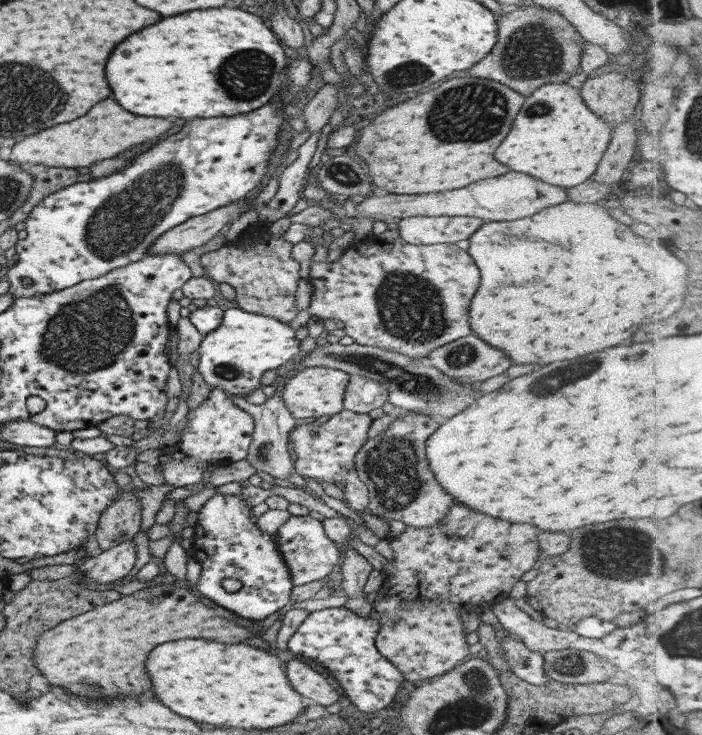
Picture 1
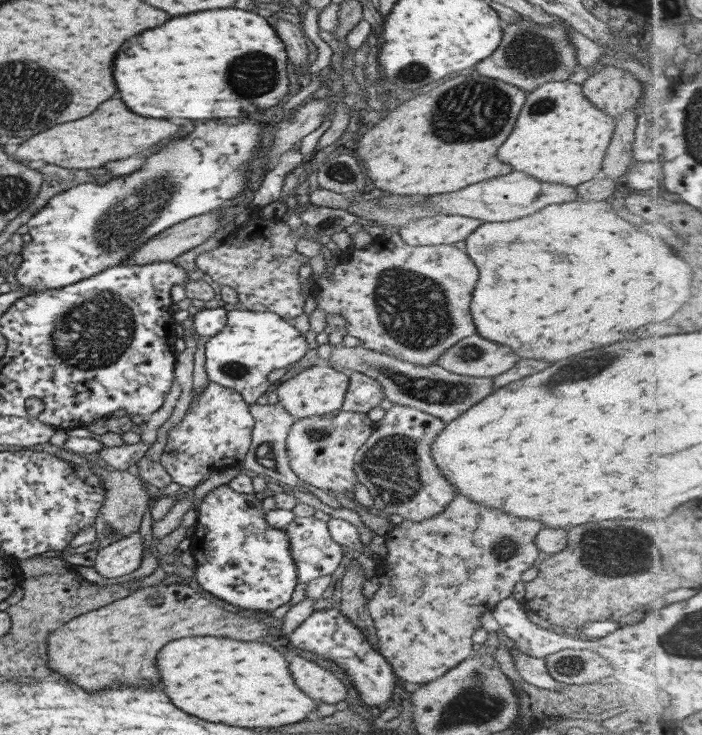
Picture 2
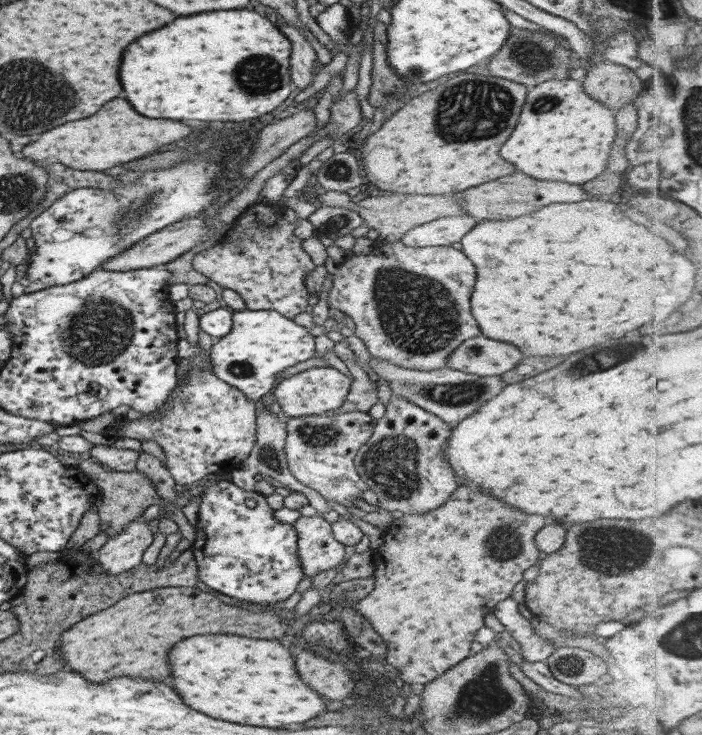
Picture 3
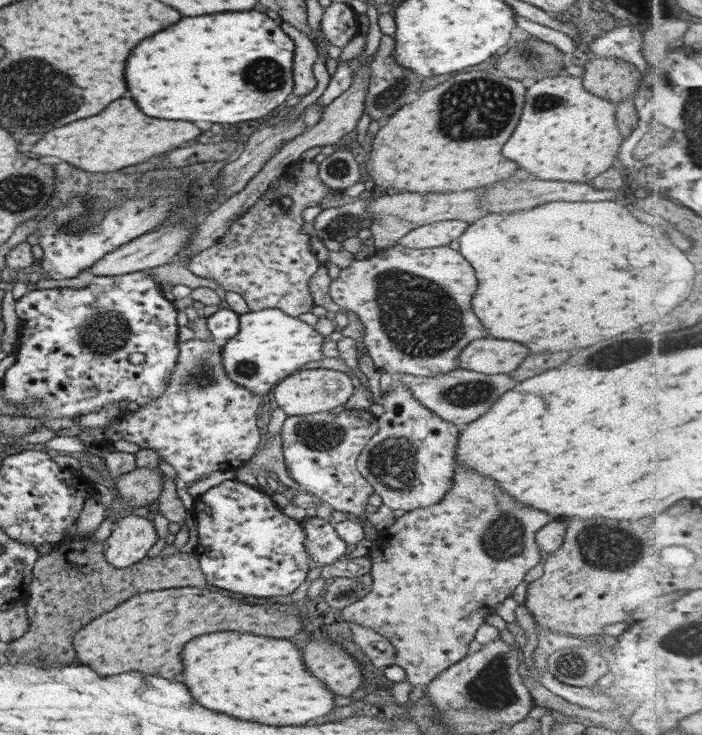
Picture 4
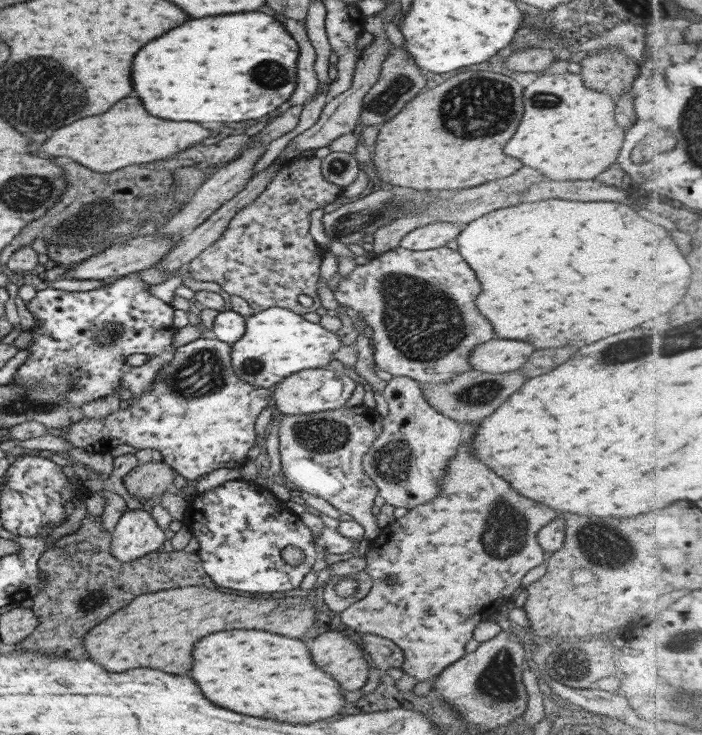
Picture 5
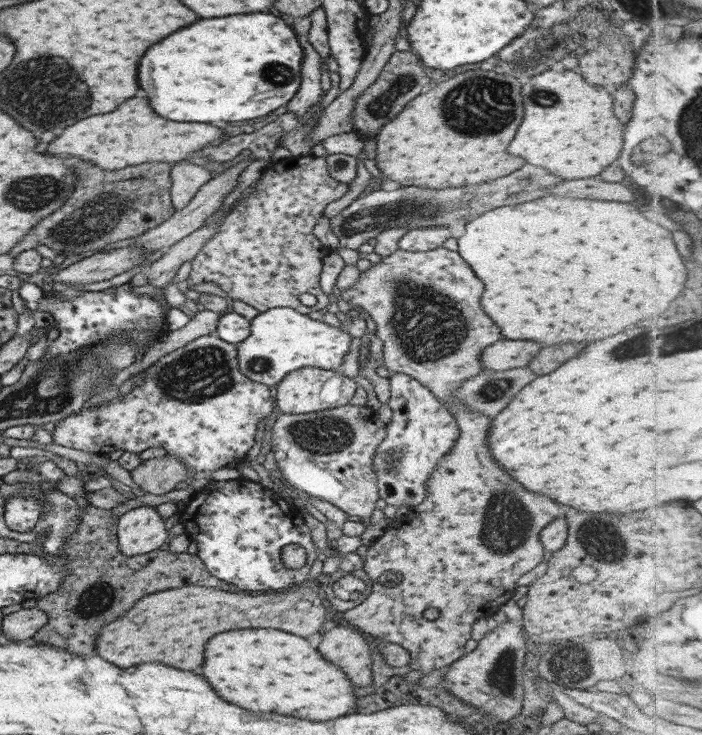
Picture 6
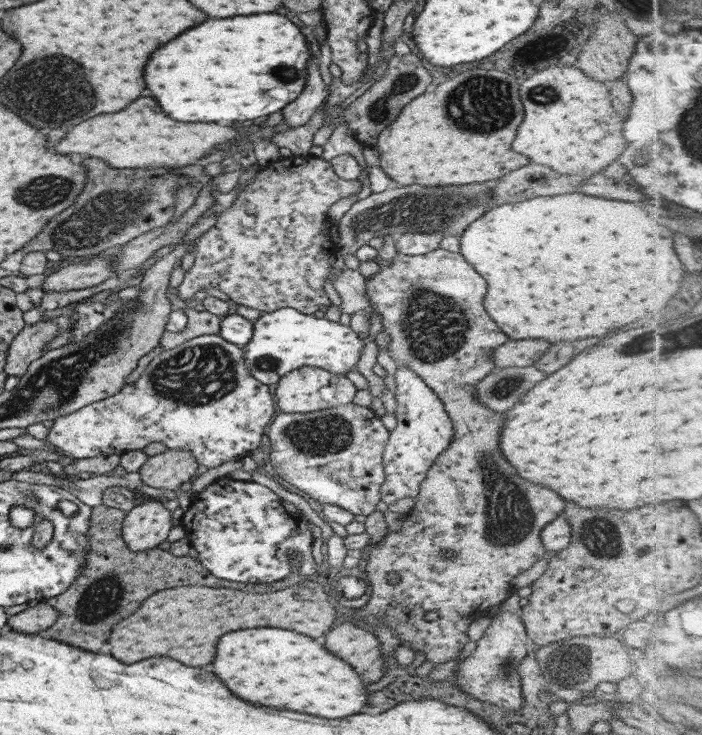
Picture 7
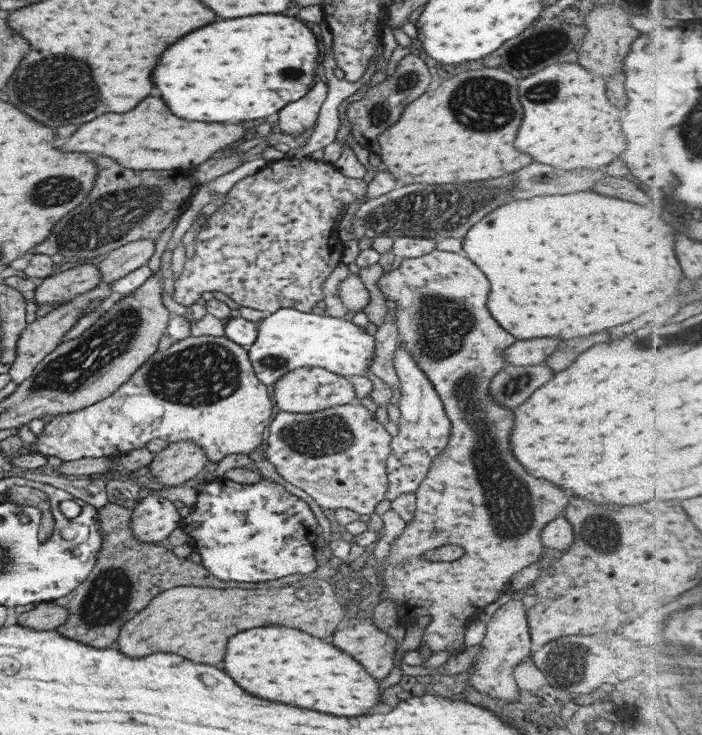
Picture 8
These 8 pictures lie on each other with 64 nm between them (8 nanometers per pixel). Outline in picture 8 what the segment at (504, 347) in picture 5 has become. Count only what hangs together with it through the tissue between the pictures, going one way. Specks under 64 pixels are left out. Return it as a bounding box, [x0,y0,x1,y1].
[502,338,560,365]

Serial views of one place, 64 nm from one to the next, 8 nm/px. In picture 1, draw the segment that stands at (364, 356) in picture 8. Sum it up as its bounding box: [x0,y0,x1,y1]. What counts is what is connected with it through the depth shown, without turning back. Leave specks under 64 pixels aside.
[197,308,300,396]

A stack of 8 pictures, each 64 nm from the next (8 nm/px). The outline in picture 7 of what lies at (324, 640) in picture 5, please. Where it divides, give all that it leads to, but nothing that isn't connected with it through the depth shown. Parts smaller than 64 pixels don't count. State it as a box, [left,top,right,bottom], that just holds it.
[326,624,384,682]

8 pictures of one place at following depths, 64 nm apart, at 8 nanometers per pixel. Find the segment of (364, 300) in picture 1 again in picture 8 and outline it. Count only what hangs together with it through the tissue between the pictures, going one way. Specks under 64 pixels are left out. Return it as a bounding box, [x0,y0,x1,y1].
[375,250,568,653]

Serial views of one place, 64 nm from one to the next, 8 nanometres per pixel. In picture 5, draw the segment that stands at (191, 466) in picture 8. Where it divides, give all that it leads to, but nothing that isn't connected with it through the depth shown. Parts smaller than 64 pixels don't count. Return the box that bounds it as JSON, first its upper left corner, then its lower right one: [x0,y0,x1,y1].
[122,460,176,505]

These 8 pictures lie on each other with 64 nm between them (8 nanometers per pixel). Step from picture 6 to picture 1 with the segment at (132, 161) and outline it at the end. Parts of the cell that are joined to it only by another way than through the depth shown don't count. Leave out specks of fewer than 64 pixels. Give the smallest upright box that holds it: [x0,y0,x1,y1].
[12,100,170,169]

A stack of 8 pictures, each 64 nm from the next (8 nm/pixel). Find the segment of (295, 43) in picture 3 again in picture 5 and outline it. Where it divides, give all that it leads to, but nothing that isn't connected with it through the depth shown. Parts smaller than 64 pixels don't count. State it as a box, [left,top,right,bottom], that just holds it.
[282,18,320,106]

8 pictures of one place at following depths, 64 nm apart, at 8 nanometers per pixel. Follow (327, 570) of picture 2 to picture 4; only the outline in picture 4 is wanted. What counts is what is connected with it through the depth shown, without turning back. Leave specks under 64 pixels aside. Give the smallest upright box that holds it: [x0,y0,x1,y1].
[302,517,348,568]

